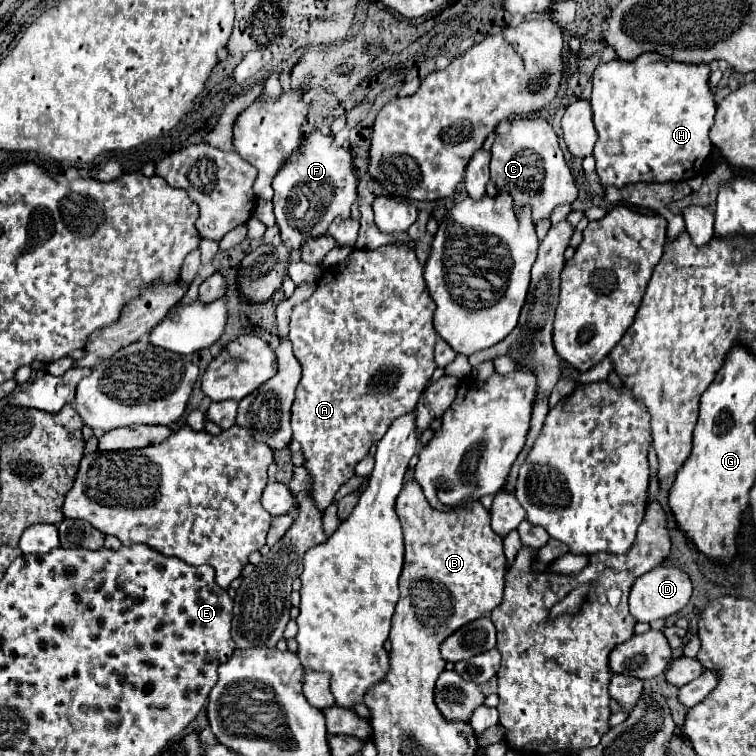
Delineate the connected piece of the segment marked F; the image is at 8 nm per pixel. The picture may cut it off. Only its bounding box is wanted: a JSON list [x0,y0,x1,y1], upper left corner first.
[272,129,358,251]

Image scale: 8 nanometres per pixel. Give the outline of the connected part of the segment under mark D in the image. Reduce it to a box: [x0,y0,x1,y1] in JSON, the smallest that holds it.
[628,565,692,623]

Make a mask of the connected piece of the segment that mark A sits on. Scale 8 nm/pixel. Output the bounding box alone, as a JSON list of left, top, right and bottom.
[290,243,436,511]

